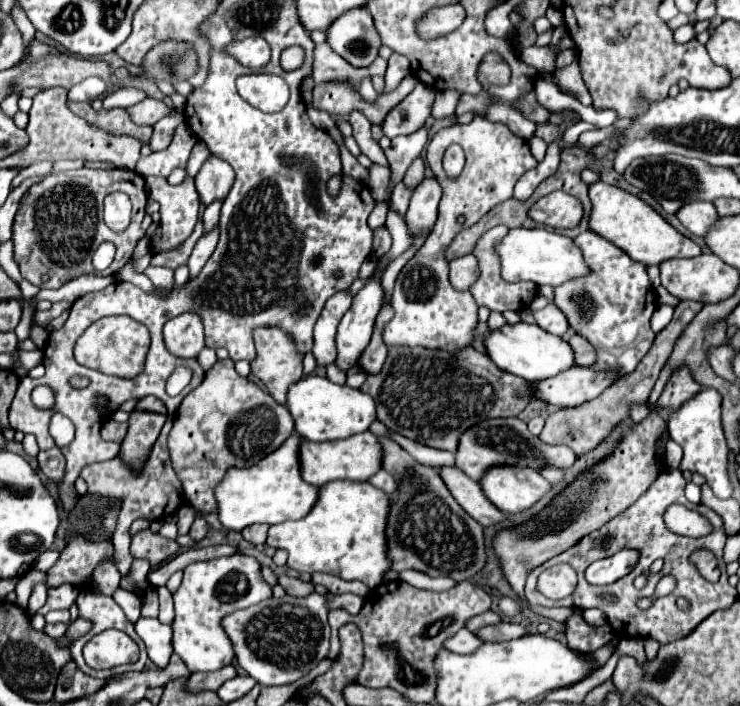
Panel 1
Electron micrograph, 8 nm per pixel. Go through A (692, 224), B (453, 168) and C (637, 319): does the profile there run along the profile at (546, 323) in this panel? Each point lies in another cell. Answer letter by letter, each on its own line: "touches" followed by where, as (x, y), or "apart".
A: apart
B: apart
C: touches (563, 312)

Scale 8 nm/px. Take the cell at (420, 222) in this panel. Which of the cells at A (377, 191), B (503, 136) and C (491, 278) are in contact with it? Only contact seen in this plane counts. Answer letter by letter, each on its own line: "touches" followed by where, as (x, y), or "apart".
A: apart
B: touches (439, 201)
C: apart

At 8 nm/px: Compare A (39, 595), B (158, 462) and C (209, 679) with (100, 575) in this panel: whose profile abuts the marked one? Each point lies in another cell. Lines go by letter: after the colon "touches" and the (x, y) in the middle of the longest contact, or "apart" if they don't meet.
A: apart
B: touches (118, 571)
C: apart

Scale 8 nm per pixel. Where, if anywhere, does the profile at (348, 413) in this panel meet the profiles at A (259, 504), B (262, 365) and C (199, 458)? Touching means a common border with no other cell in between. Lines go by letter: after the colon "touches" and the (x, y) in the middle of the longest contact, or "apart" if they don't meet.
A: touches (300, 435)
B: touches (289, 389)
C: touches (291, 417)

